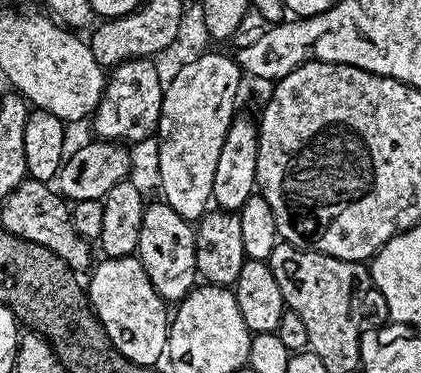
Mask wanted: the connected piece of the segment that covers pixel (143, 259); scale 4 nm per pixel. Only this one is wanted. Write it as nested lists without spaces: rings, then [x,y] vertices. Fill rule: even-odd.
[[[163,200],[151,201],[144,212],[144,220],[140,220],[140,244],[136,257],[142,263],[144,272],[148,272],[152,288],[156,288],[167,304],[181,302],[196,285],[198,269],[194,231],[195,227]]]

